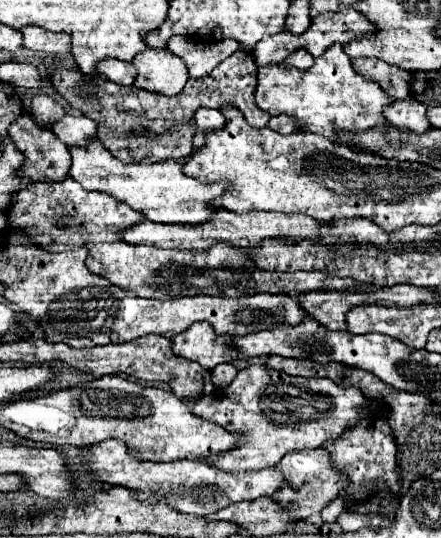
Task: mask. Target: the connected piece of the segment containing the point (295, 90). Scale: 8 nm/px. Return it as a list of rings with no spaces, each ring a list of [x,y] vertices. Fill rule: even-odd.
[[[332,45],[308,71],[286,71],[278,63],[260,67],[256,105],[270,115],[288,113],[304,125],[306,133],[316,133],[330,141],[336,141],[338,129],[358,133],[386,123],[382,109],[390,105],[390,97],[376,83],[358,75],[350,63],[352,59],[344,55],[342,45]]]

